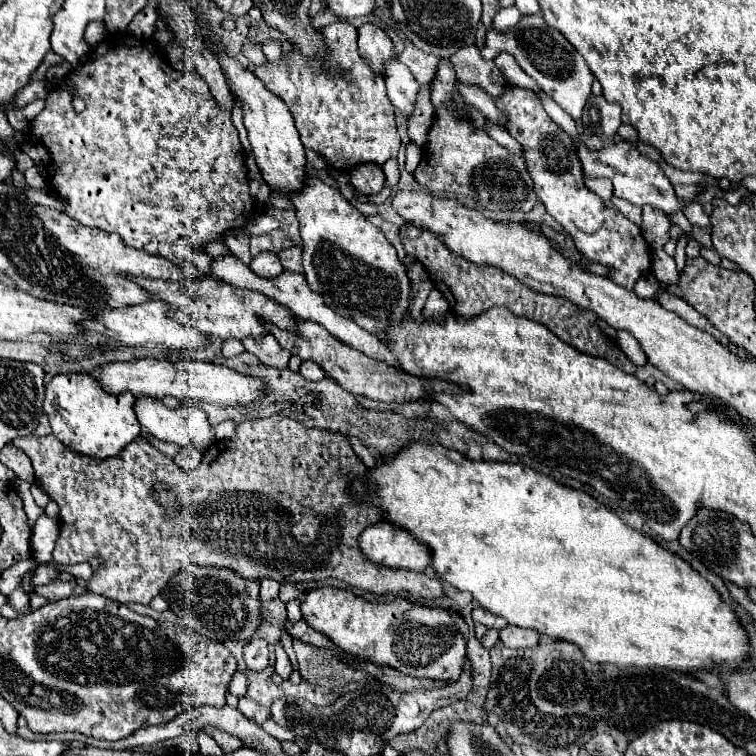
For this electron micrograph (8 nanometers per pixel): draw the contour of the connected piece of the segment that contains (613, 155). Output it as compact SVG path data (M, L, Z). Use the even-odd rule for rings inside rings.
M575 142L575 144L577 144L579 158L581 158L585 174L593 176L593 178L601 178L601 176L609 178L613 182L615 196L625 198L625 200L629 200L631 204L637 204L637 206L651 204L653 208L659 208L659 210L663 210L667 214L681 210L681 202L677 200L675 190L673 190L669 178L663 174L663 170L659 168L659 164L653 162L653 160L649 160L647 156L643 156L635 148L635 144L631 144L631 142L617 142L613 146L597 150L597 152L589 150L581 142Z

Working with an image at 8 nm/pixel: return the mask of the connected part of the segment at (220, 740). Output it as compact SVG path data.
M207 726L207 728L203 728L203 730L223 748L223 752L233 752L233 750L239 750L239 748L243 746L243 742L239 742L239 738L235 738L235 736L229 734L229 732L223 732L223 730L219 730L219 728Z

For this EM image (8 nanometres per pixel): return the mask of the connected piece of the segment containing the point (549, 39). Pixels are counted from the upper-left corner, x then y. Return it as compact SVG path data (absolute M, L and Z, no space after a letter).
M541 14L523 16L511 32L497 32L497 30L487 32L485 46L481 48L483 60L493 60L499 52L513 54L517 64L545 90L545 94L549 94L579 124L583 106L591 96L591 84L595 76L585 64L583 56L559 34L559 30L547 26Z

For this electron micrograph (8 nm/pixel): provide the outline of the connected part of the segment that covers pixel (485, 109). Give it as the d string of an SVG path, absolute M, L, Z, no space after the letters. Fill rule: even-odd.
M457 80L457 88L459 88L459 94L465 98L465 102L473 104L475 108L479 108L485 118L489 118L491 122L495 122L495 124L499 124L499 126L505 126L499 108L493 106L495 102L491 100L491 96L489 96L485 90L481 90L481 88L475 86L475 84L465 84L465 82L461 82L461 80Z

